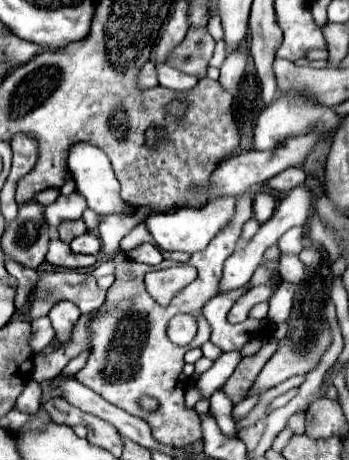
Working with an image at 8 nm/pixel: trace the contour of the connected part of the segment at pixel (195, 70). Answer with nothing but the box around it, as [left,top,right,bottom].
[166,27,214,77]

